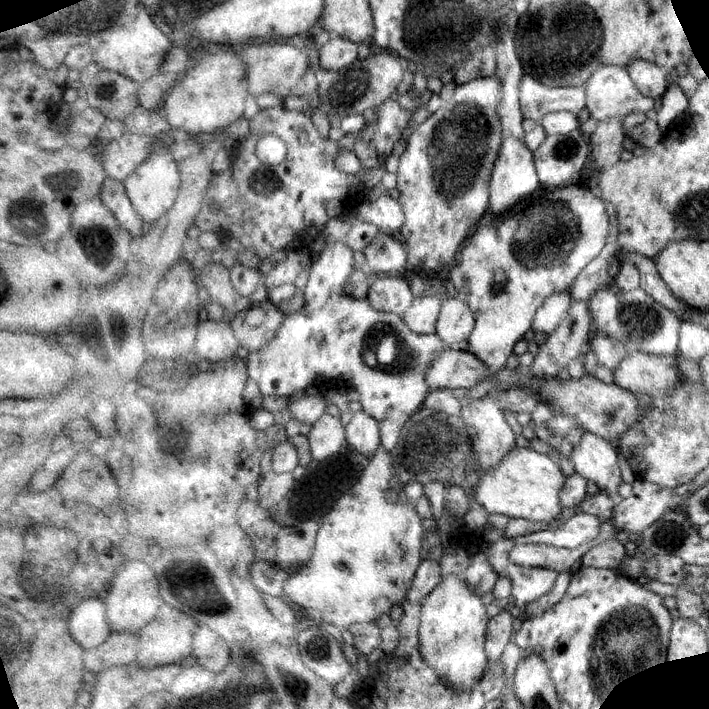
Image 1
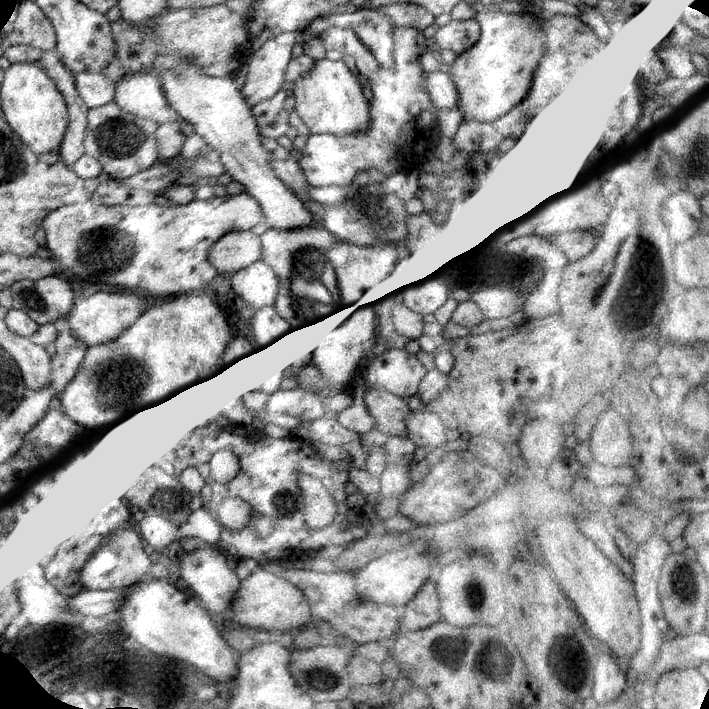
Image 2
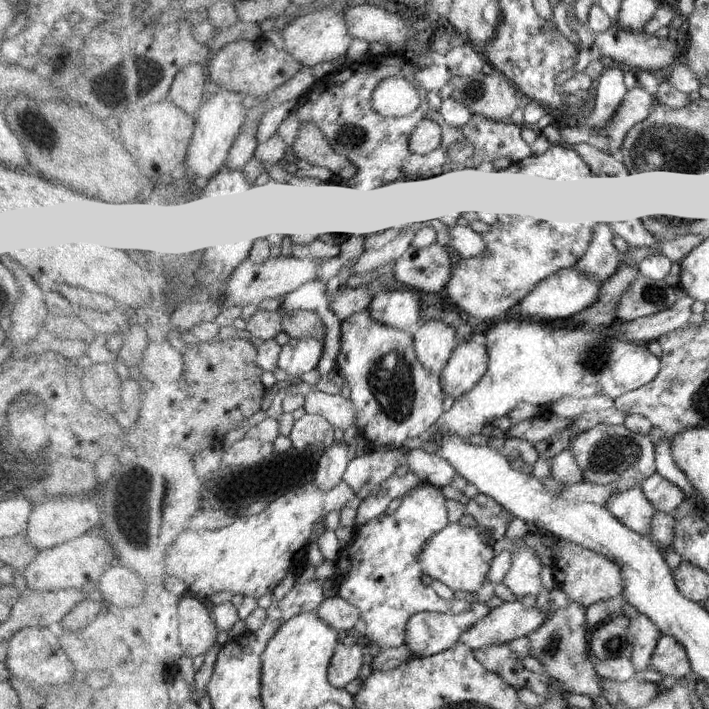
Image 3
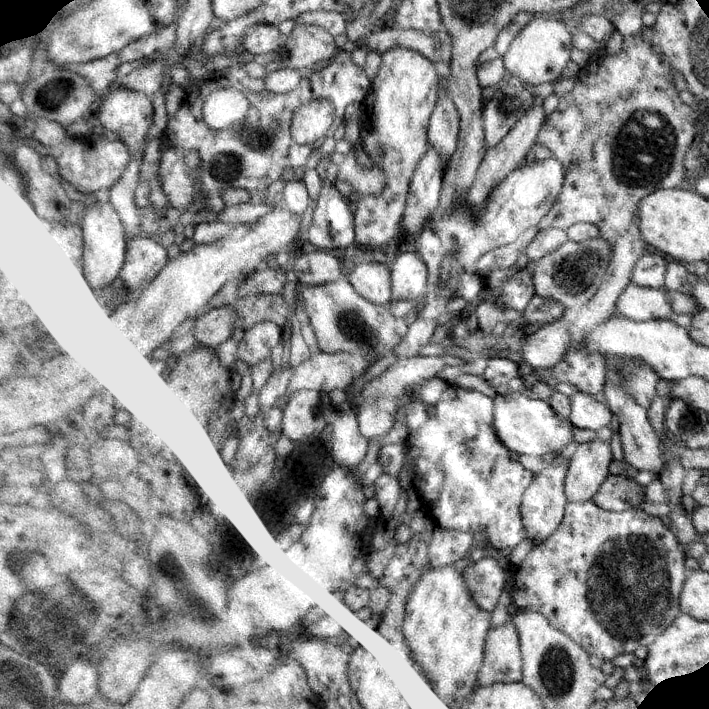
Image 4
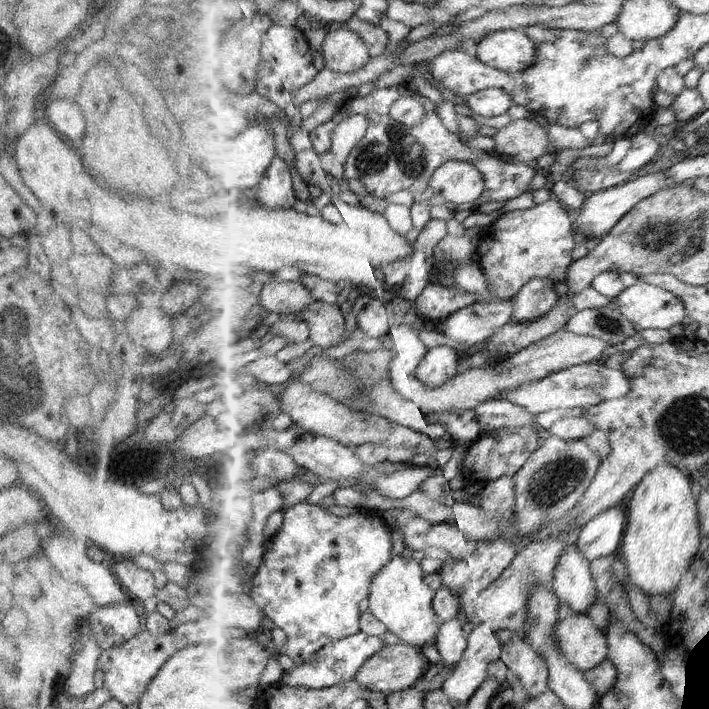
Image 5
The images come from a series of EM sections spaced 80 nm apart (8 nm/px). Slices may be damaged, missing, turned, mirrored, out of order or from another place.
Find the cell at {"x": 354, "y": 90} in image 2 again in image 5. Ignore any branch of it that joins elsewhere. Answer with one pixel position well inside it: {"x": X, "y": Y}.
{"x": 402, "y": 602}

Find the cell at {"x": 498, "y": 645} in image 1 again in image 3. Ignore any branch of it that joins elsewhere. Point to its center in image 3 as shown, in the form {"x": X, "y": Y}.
{"x": 347, "y": 662}

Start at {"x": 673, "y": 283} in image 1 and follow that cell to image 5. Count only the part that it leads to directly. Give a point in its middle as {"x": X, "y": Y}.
{"x": 662, "y": 536}

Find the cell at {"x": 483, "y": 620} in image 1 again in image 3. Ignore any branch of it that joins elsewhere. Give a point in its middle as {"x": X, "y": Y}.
{"x": 294, "y": 683}

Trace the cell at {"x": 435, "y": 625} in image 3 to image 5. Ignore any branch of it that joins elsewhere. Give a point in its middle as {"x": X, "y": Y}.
{"x": 338, "y": 664}

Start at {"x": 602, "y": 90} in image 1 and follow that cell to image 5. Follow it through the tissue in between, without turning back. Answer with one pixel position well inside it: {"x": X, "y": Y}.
{"x": 649, "y": 307}

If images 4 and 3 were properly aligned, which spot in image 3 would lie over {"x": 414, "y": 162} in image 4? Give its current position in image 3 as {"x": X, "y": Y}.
{"x": 543, "y": 276}

